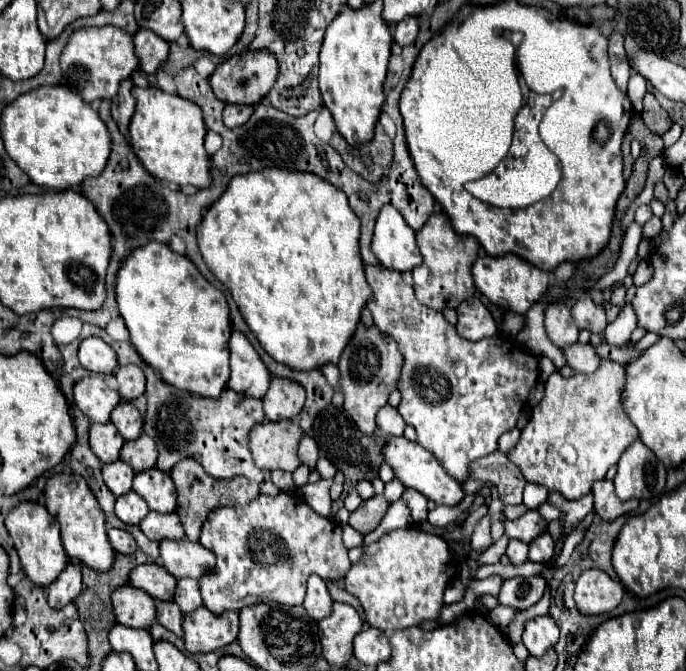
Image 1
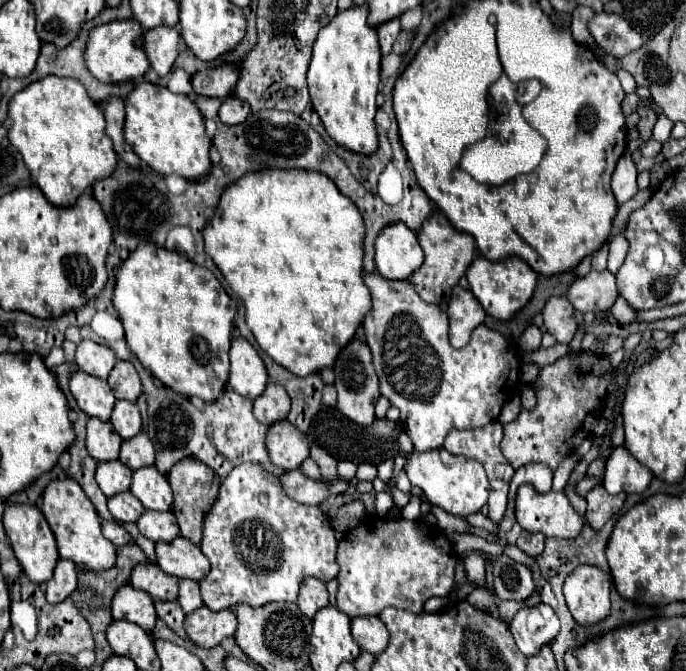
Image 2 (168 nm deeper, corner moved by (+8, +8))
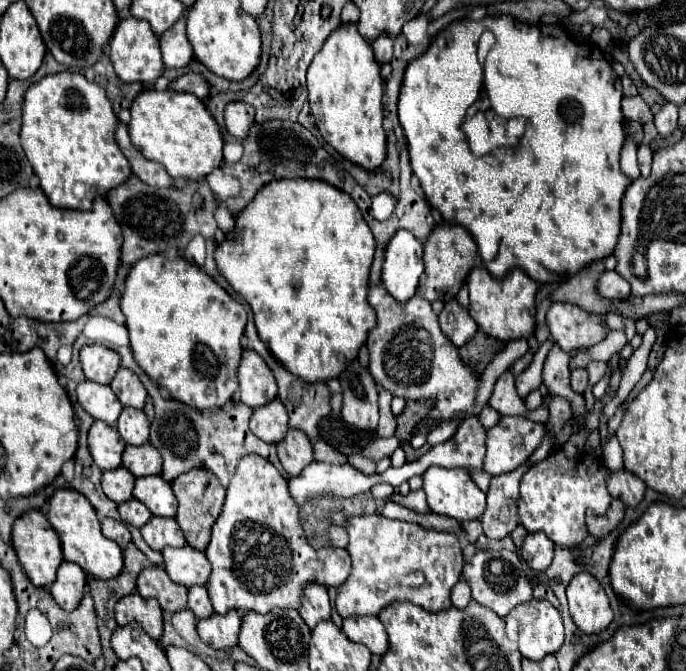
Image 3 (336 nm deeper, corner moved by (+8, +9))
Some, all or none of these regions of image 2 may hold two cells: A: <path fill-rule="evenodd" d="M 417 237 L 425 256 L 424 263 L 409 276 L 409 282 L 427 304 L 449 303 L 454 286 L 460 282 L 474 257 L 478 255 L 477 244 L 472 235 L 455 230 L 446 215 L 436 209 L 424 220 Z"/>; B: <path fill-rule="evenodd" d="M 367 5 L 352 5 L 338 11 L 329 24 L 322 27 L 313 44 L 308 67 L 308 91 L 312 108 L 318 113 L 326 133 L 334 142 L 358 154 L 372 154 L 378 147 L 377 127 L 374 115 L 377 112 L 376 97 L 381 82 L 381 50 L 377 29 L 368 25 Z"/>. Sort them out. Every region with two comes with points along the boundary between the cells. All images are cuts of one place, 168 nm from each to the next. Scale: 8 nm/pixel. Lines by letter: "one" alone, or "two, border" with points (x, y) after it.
A: one
B: one

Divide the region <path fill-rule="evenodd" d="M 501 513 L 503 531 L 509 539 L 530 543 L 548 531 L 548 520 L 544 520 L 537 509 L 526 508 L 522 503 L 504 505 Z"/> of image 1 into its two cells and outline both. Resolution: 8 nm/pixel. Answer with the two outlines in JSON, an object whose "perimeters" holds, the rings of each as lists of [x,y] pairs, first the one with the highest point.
{"perimeters":[[[[522,503],[517,505],[504,505],[500,518],[505,520],[514,520],[519,518],[519,515],[525,514],[529,508],[523,506]]],[[[528,509],[525,514],[514,520],[502,519],[504,533],[509,539],[532,542],[548,531],[548,520],[544,520],[537,509]]]]}

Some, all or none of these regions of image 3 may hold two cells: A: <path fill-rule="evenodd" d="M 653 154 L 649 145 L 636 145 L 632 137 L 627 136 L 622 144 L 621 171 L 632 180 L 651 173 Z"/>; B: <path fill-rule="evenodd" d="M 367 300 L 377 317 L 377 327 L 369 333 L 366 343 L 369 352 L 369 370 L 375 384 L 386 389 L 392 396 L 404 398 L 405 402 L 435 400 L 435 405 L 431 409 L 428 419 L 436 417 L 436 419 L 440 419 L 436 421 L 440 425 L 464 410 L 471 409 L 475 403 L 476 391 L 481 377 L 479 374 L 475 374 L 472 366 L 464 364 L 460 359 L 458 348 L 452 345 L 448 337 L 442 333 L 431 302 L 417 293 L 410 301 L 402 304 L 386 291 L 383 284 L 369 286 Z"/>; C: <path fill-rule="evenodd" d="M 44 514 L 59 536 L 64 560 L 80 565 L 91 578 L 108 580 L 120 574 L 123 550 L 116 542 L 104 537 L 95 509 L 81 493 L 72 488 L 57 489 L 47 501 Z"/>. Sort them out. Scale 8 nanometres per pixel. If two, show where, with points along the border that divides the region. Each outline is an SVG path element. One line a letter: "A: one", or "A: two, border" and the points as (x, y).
A: two, border (639, 146), (636, 149), (636, 162), (641, 175)
B: one
C: one

